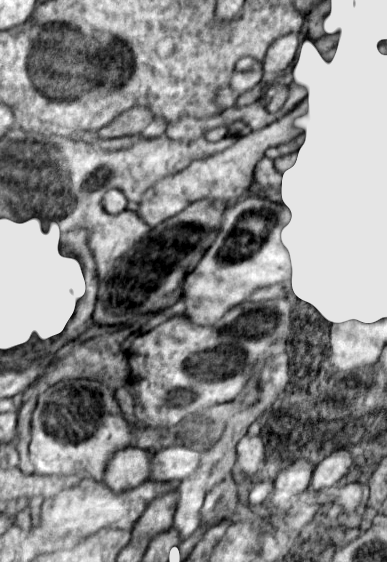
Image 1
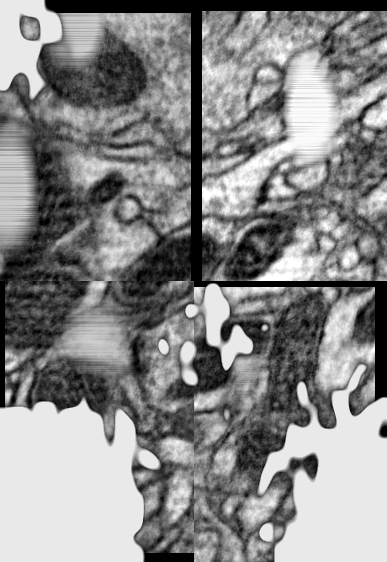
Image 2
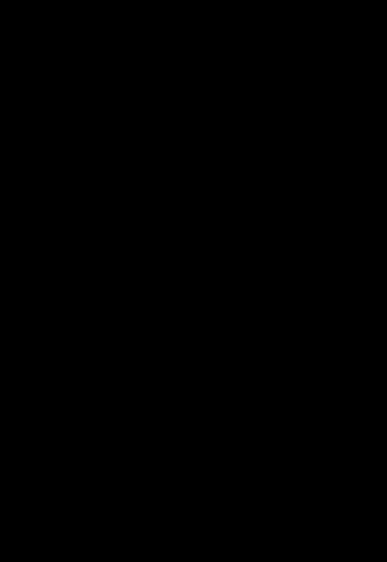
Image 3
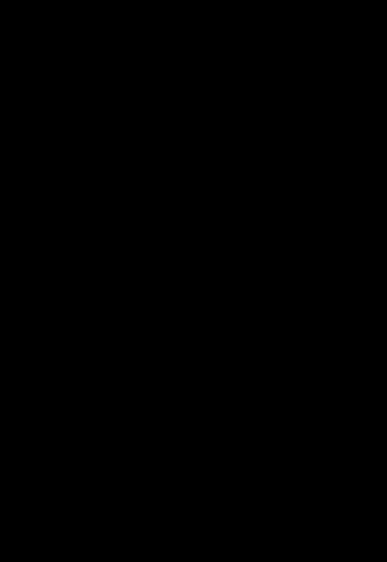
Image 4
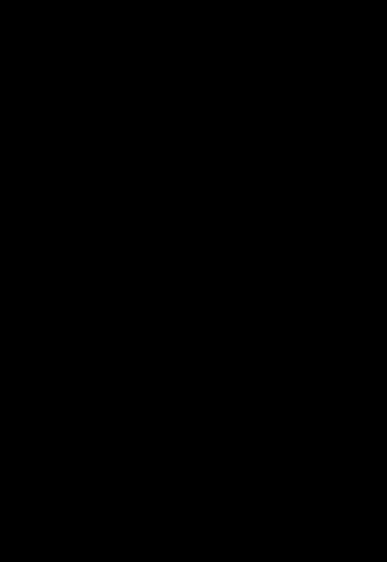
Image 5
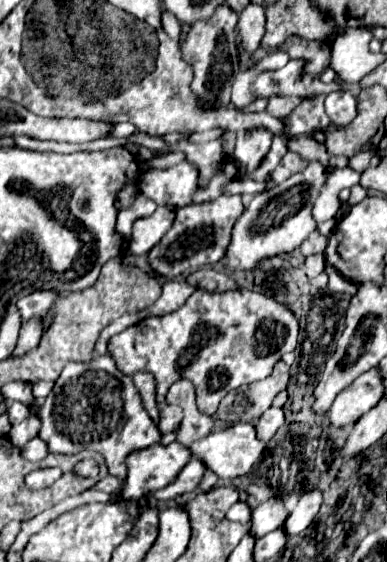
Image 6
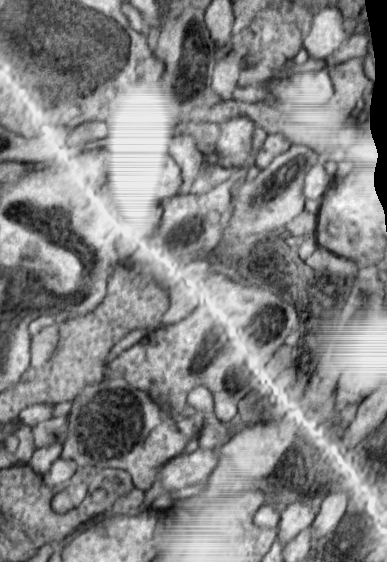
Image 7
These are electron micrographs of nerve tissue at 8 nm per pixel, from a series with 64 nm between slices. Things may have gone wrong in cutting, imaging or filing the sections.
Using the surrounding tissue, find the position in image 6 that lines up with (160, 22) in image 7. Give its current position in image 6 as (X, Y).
(191, 28)

